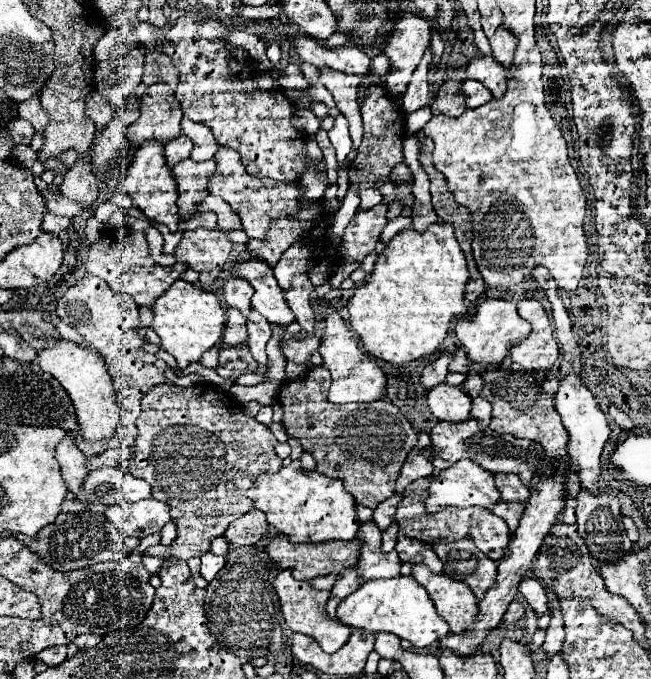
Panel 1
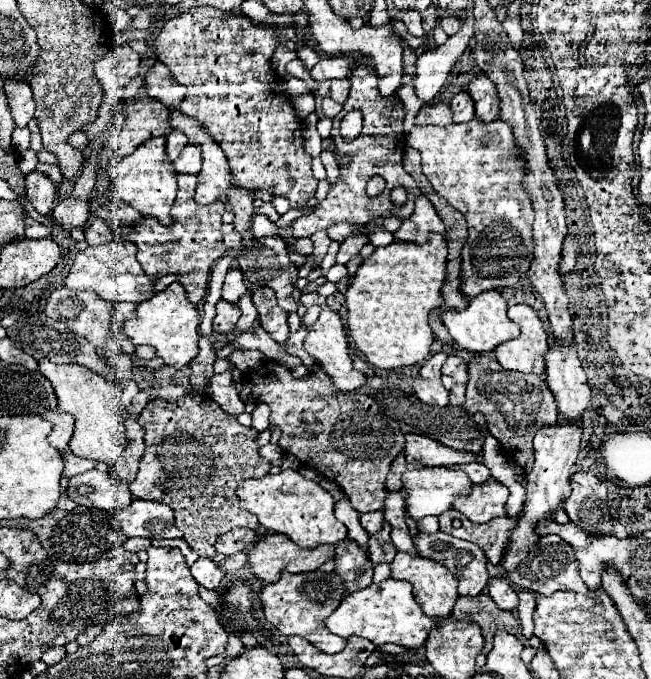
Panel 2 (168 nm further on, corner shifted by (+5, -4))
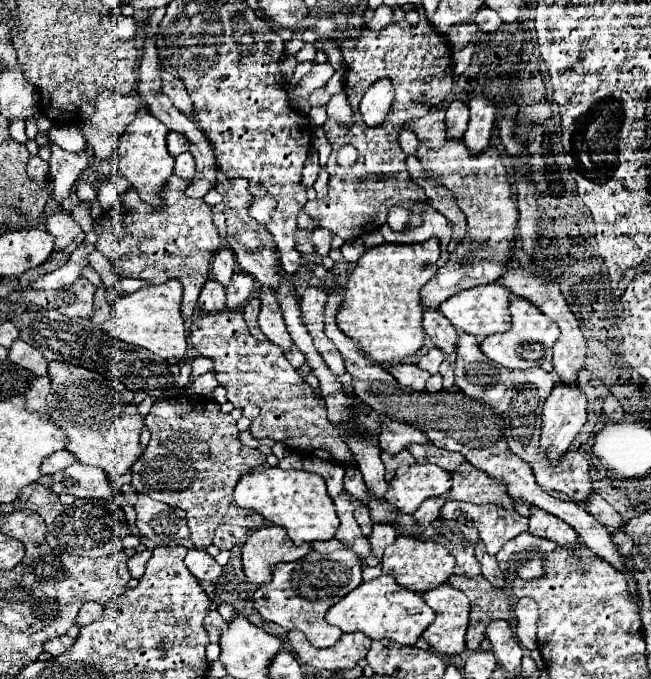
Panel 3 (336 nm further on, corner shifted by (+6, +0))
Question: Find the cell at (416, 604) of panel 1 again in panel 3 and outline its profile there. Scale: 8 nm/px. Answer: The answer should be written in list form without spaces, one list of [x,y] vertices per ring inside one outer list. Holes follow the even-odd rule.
[[[382,574],[376,580],[362,582],[326,612],[328,624],[338,626],[342,632],[364,632],[372,640],[388,638],[404,646],[414,646],[422,632],[434,622],[434,616],[436,614],[424,602],[424,598],[416,592],[402,588],[396,582],[394,574]]]

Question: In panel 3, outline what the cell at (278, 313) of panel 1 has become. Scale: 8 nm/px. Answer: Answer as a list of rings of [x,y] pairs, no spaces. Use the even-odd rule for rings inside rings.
[[[272,290],[260,292],[260,330],[266,334],[270,342],[280,346],[284,352],[292,350],[292,338],[286,332],[286,322],[280,312],[280,304],[276,300],[276,294]]]

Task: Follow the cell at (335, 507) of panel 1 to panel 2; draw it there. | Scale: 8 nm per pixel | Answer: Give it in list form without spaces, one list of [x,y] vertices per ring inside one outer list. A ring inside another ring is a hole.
[[[281,470],[279,474],[267,474],[257,480],[245,480],[237,490],[239,506],[255,514],[267,530],[289,536],[299,548],[317,548],[321,544],[337,544],[347,538],[345,526],[333,516],[335,500],[317,482],[305,480],[295,470]]]

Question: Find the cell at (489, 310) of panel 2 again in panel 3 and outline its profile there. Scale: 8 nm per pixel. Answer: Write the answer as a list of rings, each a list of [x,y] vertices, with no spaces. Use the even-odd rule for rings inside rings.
[[[486,284],[486,286],[476,286],[464,292],[454,294],[452,298],[444,300],[440,304],[440,312],[450,320],[450,324],[464,334],[472,336],[492,336],[492,334],[504,334],[510,330],[510,312],[508,312],[508,288],[498,286],[498,284]]]

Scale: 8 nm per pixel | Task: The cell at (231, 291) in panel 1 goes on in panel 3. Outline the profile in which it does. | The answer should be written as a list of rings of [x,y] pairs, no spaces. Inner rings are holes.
[[[224,244],[224,248],[222,248],[220,252],[216,252],[216,256],[214,256],[212,276],[214,276],[214,280],[218,280],[220,284],[228,286],[234,272],[236,272],[236,258],[232,256],[232,250]]]

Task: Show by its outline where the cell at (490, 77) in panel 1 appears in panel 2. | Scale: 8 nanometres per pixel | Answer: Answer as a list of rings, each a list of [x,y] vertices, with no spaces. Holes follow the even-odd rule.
[[[479,74],[471,80],[469,96],[475,102],[475,116],[481,122],[493,122],[499,118],[499,96],[495,84],[485,74]]]

